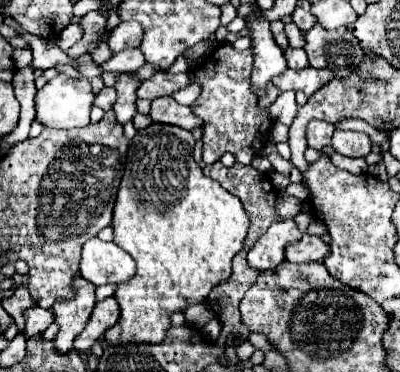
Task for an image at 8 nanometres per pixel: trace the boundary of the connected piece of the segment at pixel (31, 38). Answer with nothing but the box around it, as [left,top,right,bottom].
[19,27,72,69]

